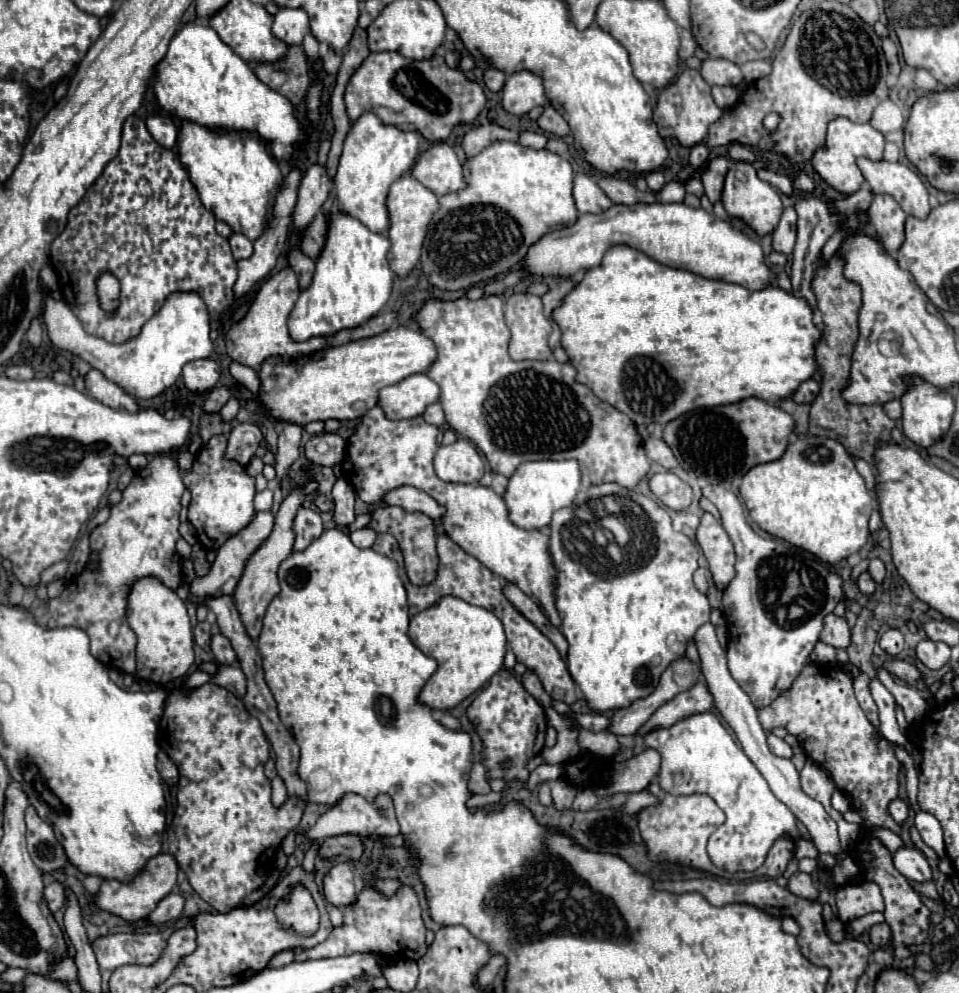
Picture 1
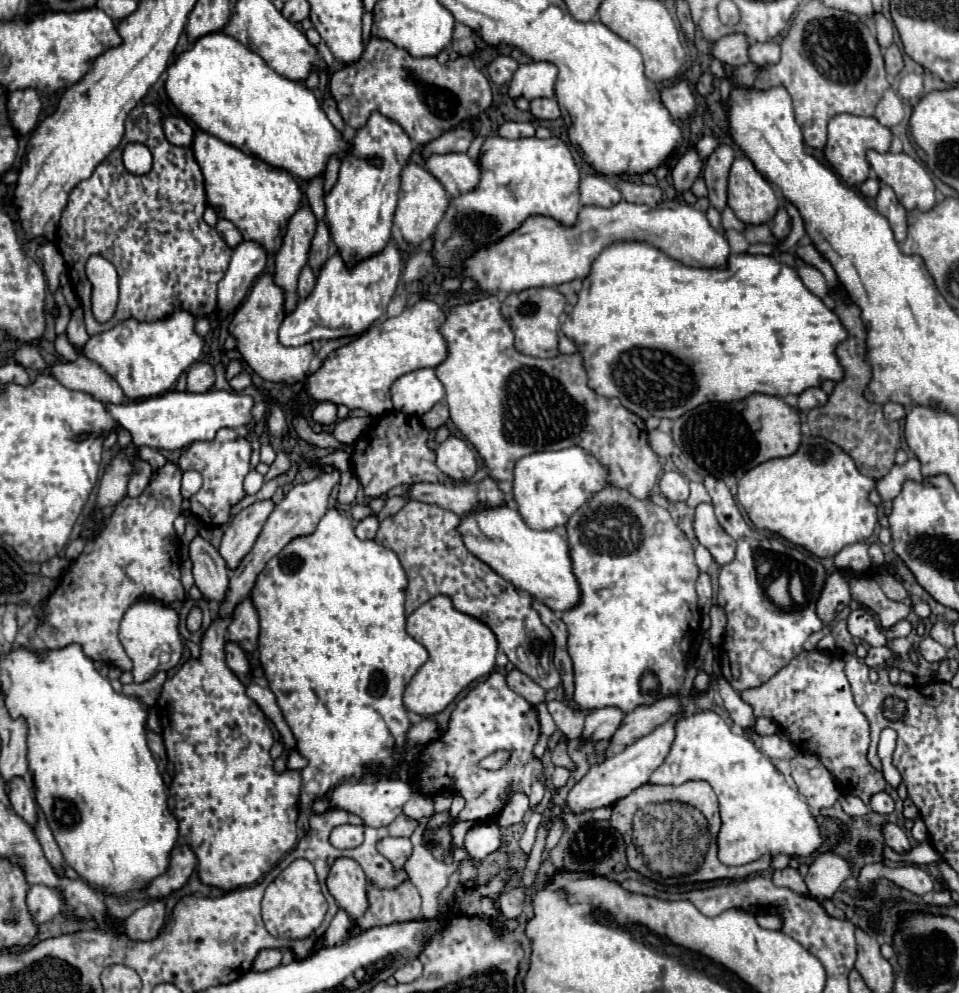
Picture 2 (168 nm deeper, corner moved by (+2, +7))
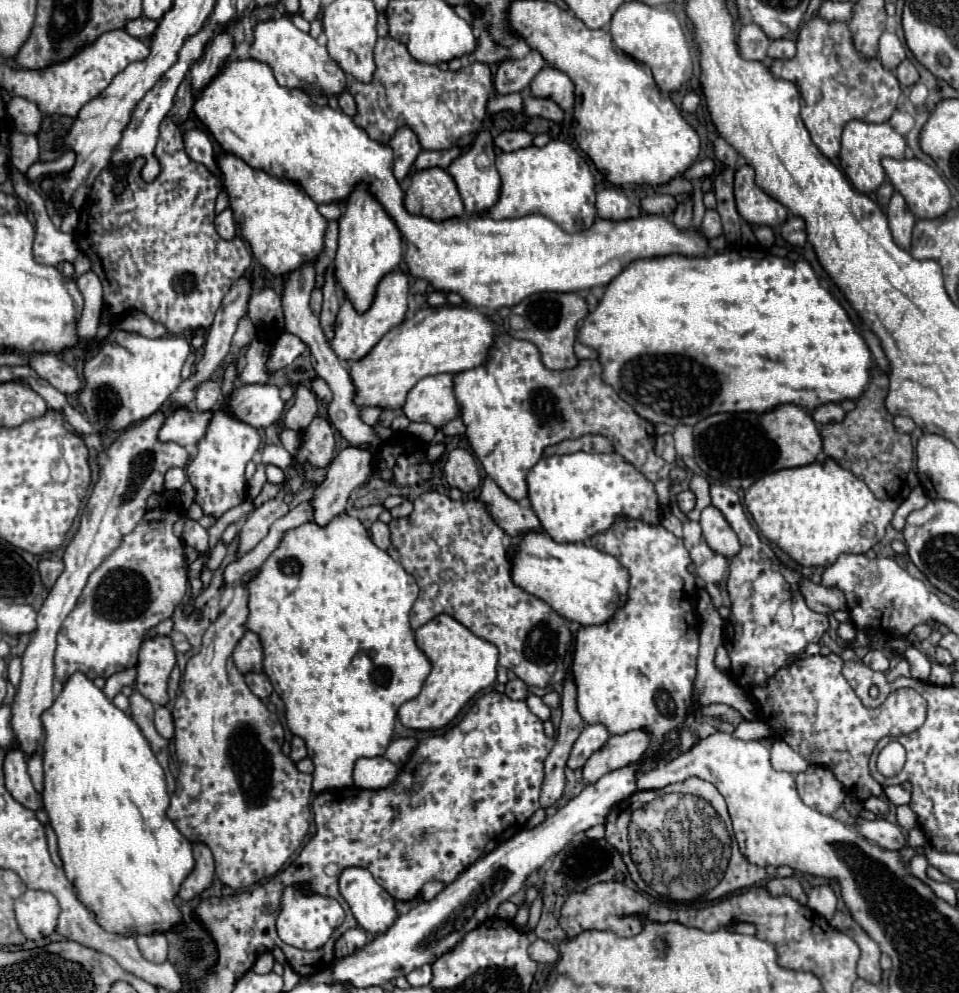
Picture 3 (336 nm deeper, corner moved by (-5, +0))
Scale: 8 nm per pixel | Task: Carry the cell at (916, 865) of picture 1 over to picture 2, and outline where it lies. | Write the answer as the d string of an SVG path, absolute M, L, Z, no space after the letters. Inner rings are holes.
M886 822L882 826L882 834L884 834L884 842L892 850L896 850L896 852L908 852L910 850L910 840L908 840L908 836L904 834L904 830L898 824Z

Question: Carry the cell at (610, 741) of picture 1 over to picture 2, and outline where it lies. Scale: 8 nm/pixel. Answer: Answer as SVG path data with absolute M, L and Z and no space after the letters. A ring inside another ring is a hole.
M548 702L548 712L552 714L558 730L568 736L568 740L578 740L582 726L584 726L584 714L582 712L568 712L566 702Z

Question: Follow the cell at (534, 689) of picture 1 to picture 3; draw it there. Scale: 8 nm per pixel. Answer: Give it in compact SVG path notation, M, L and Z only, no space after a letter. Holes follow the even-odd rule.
M513 679L513 681L509 681L505 685L505 695L509 699L521 699L521 701L525 701L529 697L529 687L521 679Z

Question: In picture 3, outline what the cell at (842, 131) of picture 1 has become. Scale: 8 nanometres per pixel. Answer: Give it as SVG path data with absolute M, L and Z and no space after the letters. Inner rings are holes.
M849 121L843 129L841 135L841 157L839 157L839 165L843 169L843 173L849 177L849 181L853 183L853 187L861 193L871 193L875 191L883 179L885 179L885 171L881 167L881 159L883 157L895 157L895 159L903 159L905 153L905 139L889 125L889 123L865 123L865 121Z

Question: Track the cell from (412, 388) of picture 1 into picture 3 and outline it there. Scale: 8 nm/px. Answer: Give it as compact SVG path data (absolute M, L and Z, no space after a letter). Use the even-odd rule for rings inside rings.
M433 375L421 379L409 393L403 405L403 413L409 421L431 423L441 427L459 415L459 407L453 395L451 375Z

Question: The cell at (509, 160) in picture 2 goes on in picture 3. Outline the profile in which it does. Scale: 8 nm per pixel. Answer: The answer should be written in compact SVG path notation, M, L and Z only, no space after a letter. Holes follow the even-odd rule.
M551 141L545 147L525 147L513 153L497 155L497 171L501 175L501 193L497 203L485 213L493 219L513 219L529 213L545 215L567 233L579 233L597 217L595 211L595 179L587 161L565 141Z

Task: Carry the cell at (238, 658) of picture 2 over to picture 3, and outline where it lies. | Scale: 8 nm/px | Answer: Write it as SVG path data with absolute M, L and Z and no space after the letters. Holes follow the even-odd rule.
M247 673L245 675L245 679L247 679L247 685L251 687L251 691L259 697L259 699L267 699L269 695L271 695L271 691L273 691L273 687L271 687L271 683L269 683L269 679L267 679L267 675L265 673Z

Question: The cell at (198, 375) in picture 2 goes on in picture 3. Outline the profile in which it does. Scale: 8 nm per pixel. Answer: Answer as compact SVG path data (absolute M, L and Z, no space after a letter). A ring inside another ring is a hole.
M205 381L197 387L197 393L195 393L195 405L199 411L211 411L219 405L221 401L221 383L219 381Z

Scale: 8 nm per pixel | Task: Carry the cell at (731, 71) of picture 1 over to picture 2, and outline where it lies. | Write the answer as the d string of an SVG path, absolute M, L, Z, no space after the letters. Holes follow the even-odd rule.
M726 34L724 38L720 38L714 48L712 48L712 56L718 58L724 64L732 64L732 66L744 66L750 58L748 58L748 40L746 34Z

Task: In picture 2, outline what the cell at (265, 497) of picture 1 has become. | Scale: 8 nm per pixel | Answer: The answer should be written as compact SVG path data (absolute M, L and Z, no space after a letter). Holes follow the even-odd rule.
M250 470L246 474L246 478L244 478L244 490L246 490L246 494L256 494L262 484L264 484L264 476L258 474L256 470Z

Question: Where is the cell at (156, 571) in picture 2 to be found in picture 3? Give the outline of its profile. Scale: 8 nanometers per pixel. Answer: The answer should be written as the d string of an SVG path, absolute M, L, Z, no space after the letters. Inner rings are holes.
M149 511L137 527L123 537L121 545L89 575L89 581L75 605L75 609L63 621L57 635L55 649L55 677L67 681L75 671L83 671L89 679L111 677L113 673L131 669L137 665L137 649L155 625L171 617L175 607L183 601L189 589L187 563L183 557L185 543L173 533L173 525L179 521L179 511Z

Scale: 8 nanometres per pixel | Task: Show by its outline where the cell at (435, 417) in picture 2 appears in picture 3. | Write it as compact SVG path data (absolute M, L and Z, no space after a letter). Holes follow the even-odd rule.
M455 417L455 419L451 419L451 423L445 423L441 427L441 431L445 435L461 435L461 433L465 433L465 425L463 425L461 417Z

